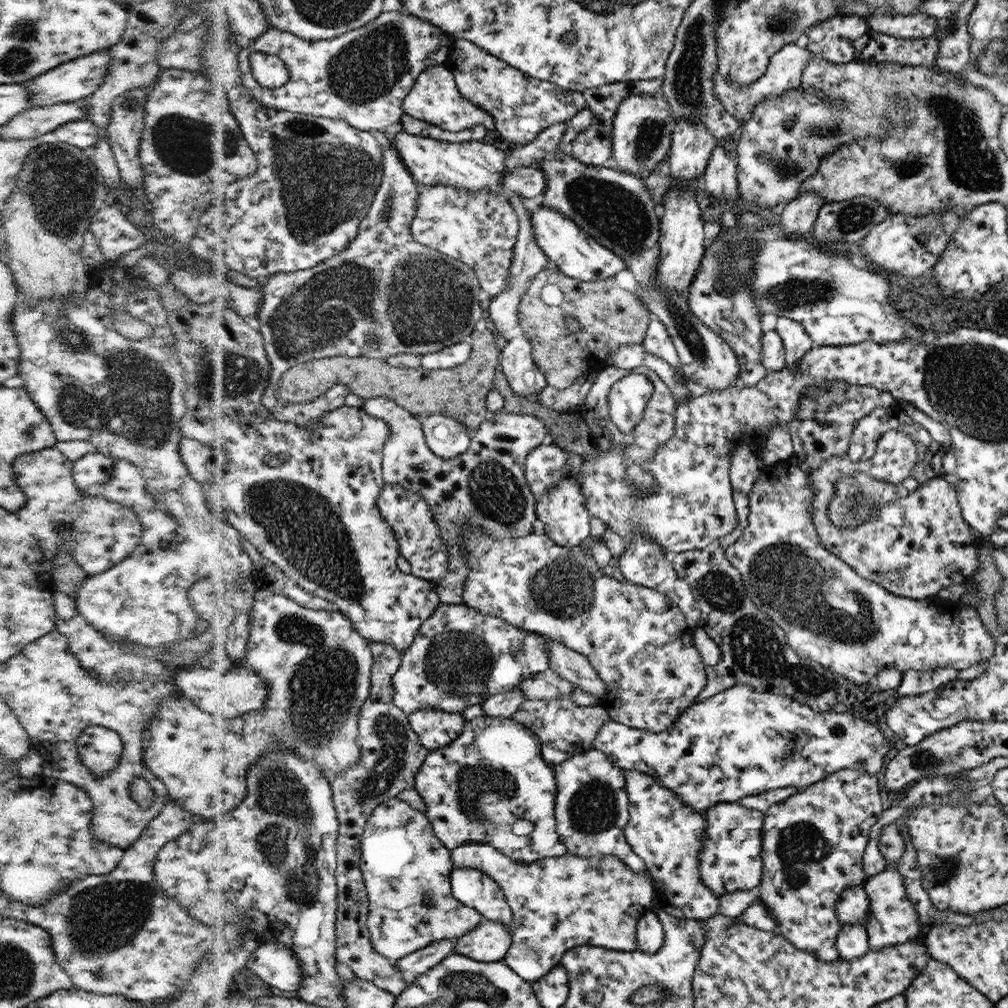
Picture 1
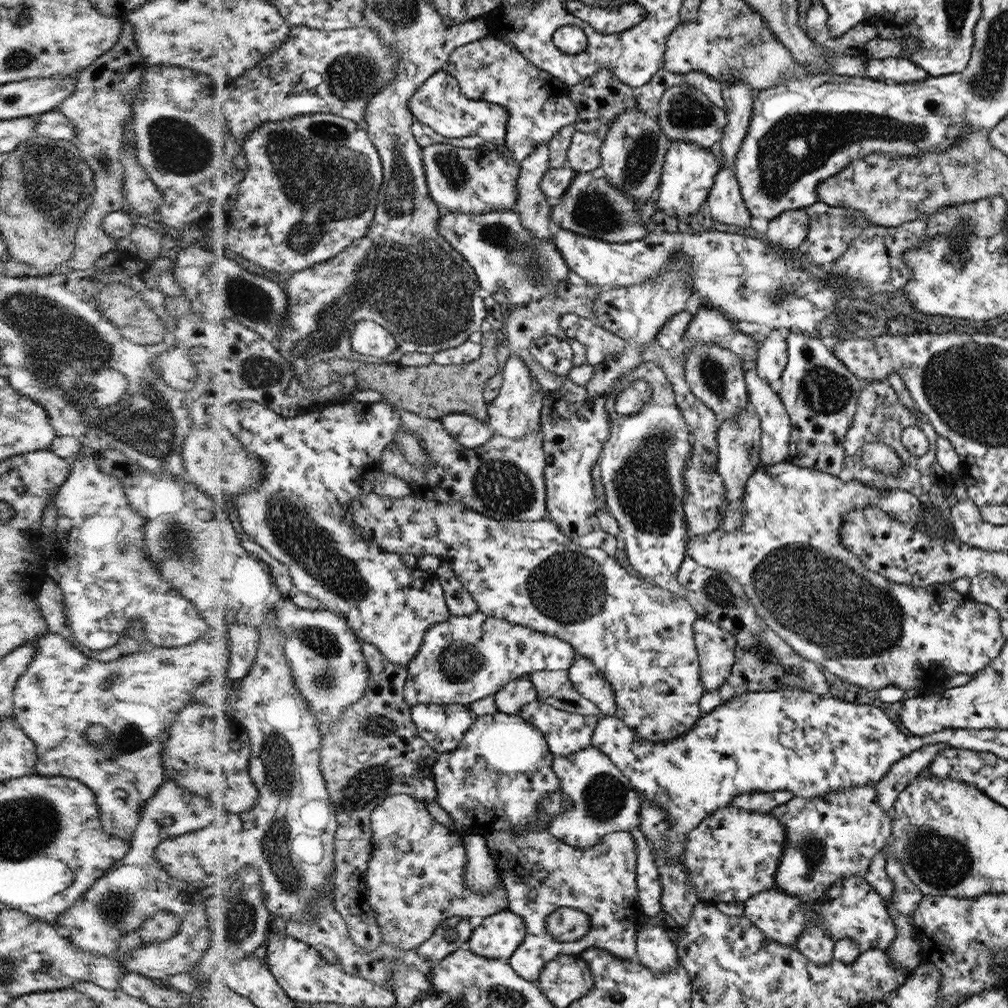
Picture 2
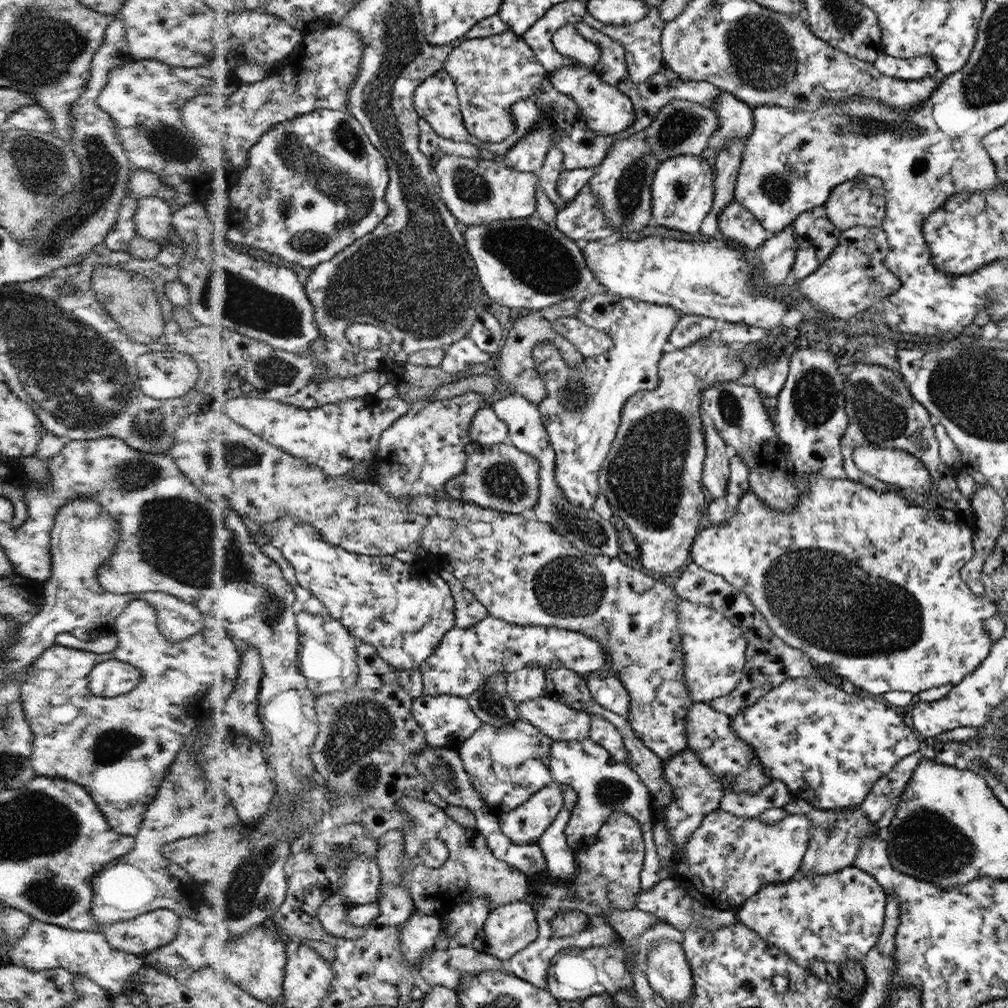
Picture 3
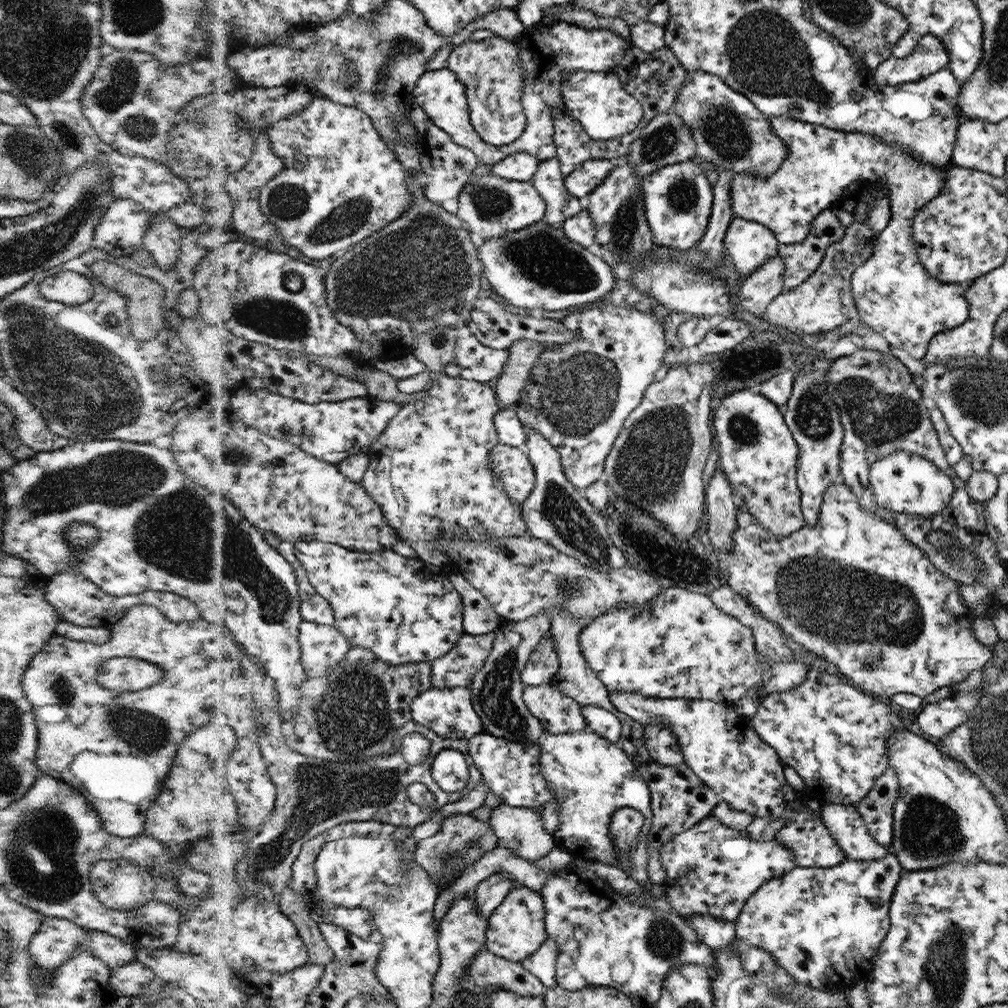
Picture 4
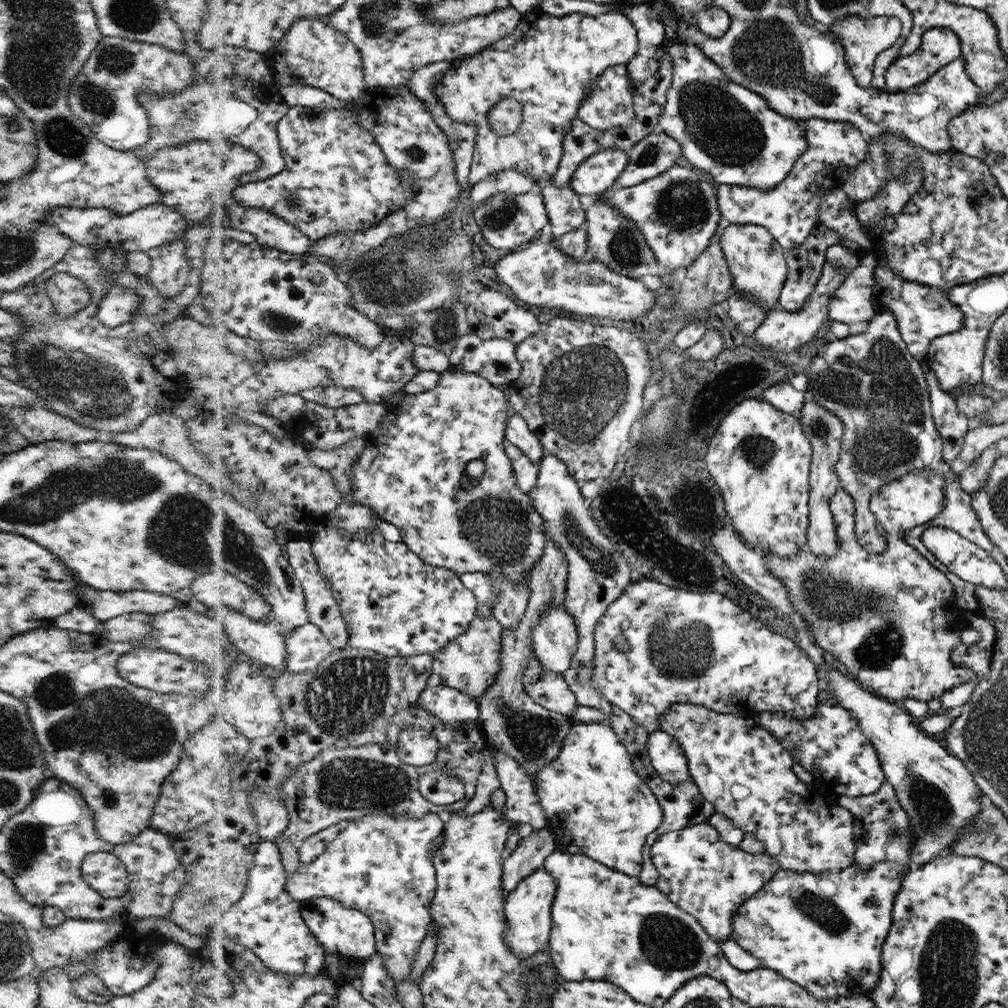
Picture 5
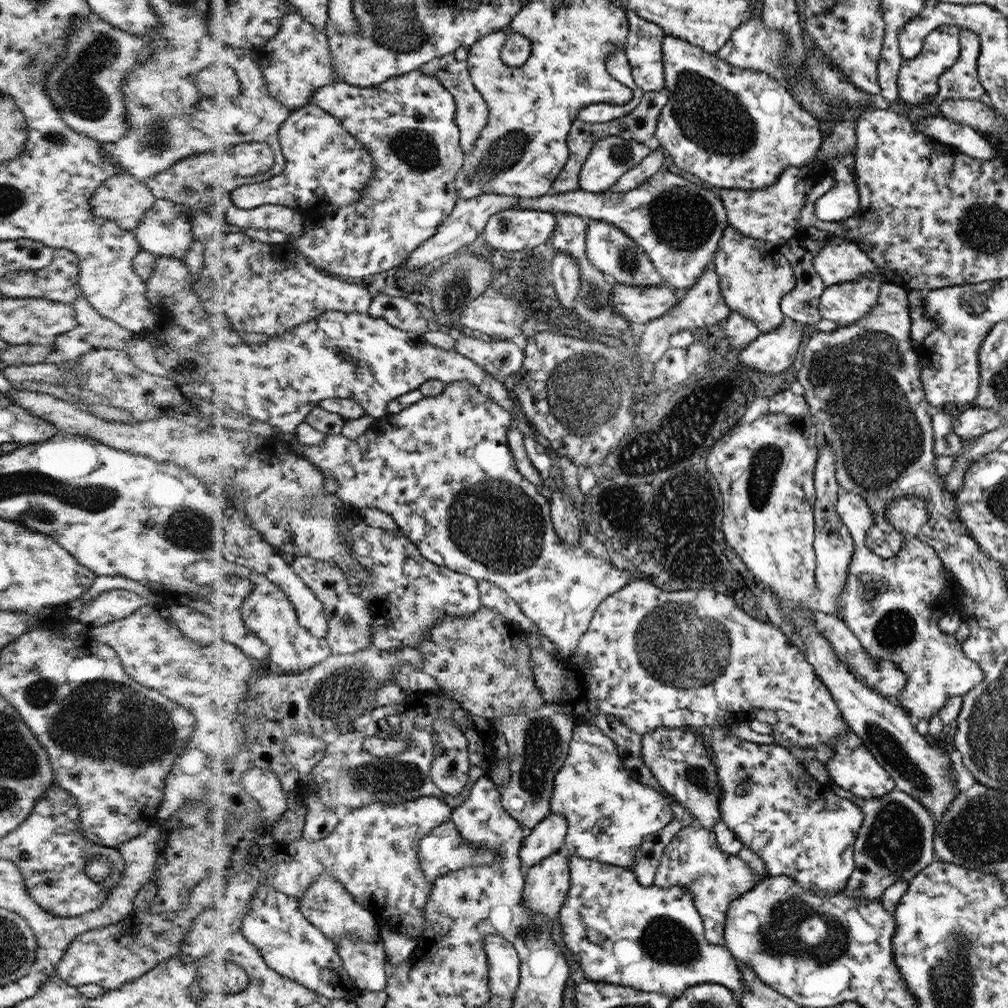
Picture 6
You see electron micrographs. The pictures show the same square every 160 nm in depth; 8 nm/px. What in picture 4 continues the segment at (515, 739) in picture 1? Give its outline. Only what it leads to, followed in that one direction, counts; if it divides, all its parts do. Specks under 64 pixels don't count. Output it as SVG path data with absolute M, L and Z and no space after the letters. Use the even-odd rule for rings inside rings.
M481 730L466 739L467 751L475 768L480 772L480 780L487 785L489 792L499 798L499 805L527 807L538 812L545 830L553 830L559 824L558 800L552 795L540 768L540 743L518 743L496 737Z

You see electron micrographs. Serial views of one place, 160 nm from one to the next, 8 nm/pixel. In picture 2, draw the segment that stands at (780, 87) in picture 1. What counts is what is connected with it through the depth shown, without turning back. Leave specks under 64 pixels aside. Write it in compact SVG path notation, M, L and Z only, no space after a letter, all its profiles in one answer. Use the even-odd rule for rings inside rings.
M600 67L596 74L577 81L569 87L569 98L577 106L578 118L571 124L573 135L566 152L565 166L569 166L576 172L587 172L600 166L600 147L604 142L605 134L615 122L616 116L623 109L628 108L641 109L643 112L654 111L666 88L683 83L699 89L712 103L715 103L721 110L725 110L725 103L720 93L720 82L697 71L689 71L681 75L662 69L657 71L648 83L638 87L630 87L617 80L617 77L612 73L612 68Z

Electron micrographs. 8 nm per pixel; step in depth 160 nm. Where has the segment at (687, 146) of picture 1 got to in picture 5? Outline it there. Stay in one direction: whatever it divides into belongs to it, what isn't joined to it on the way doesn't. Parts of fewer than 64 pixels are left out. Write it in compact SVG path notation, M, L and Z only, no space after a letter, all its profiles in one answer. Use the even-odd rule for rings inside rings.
M682 162L667 168L653 178L635 184L635 186L621 187L614 185L601 192L598 199L602 203L609 203L622 215L637 224L638 229L642 232L645 244L654 254L661 272L672 274L679 268L689 268L691 263L695 262L697 256L708 247L718 227L719 212L717 212L713 188L705 180L701 180L701 176L695 170L691 170L691 166L685 166Z

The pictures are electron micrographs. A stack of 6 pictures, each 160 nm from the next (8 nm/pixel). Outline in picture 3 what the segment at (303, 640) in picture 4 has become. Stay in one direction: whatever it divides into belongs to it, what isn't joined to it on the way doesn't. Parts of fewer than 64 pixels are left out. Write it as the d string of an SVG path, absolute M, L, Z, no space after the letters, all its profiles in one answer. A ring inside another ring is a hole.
M309 612L297 613L300 629L300 669L310 680L315 695L347 691L358 685L360 664L358 663L359 639L341 621L333 619L328 612L315 616Z

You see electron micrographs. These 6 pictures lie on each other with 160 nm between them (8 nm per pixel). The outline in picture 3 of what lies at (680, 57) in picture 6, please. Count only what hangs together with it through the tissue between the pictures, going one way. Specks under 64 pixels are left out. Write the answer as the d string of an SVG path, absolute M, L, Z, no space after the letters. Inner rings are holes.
M720 90L712 102L711 107L718 116L715 133L708 140L706 148L713 148L715 152L726 147L733 139L746 141L753 126L752 109L744 101Z

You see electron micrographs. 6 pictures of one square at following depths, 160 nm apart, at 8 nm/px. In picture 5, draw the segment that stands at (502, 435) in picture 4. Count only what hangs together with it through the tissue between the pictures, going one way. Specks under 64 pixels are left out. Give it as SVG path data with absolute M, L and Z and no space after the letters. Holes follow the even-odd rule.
M509 413L504 438L506 443L511 443L519 448L533 464L539 464L542 457L542 446L536 435L528 429L528 425L521 416Z

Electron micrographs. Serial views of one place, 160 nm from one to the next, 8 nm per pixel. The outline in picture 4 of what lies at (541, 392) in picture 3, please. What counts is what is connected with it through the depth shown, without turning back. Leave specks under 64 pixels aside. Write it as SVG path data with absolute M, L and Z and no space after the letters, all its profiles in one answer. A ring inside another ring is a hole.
M520 338L506 349L508 355L505 364L495 380L496 399L501 405L513 406L520 398L537 357L547 348L558 348L558 344Z

